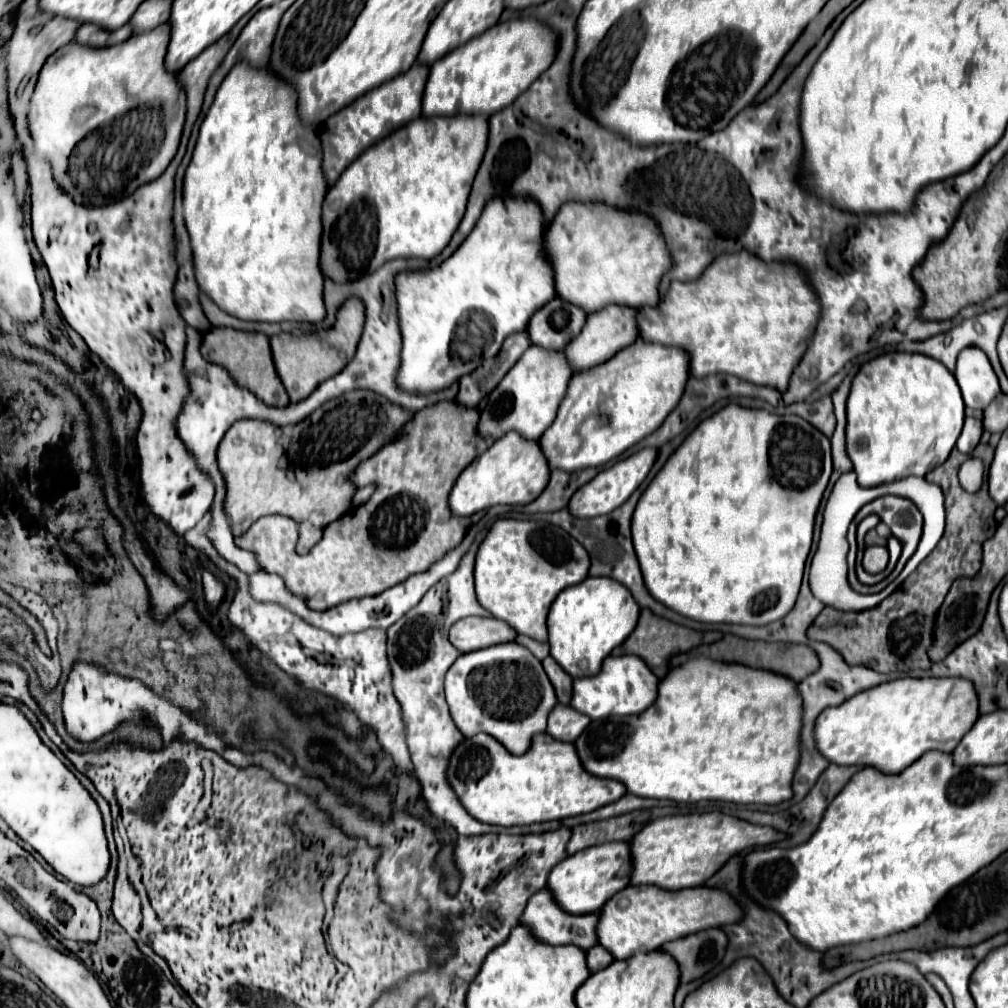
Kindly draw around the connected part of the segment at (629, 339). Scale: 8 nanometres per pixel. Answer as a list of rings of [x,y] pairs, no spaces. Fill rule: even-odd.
[[[605,309],[601,313],[595,313],[593,317],[587,317],[581,333],[563,347],[565,359],[567,359],[569,367],[573,369],[573,373],[587,371],[595,365],[601,365],[601,363],[609,361],[621,349],[635,343],[637,341],[635,313],[637,313],[637,309]]]

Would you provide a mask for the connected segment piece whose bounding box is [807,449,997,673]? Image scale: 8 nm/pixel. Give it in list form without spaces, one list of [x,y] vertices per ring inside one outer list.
[[[953,449],[945,465],[939,465],[937,469],[929,471],[925,477],[927,481],[937,483],[945,495],[947,527],[937,549],[933,549],[933,553],[929,553],[929,557],[921,561],[917,571],[905,579],[901,589],[889,595],[879,607],[859,611],[859,613],[847,613],[839,619],[839,625],[833,623],[833,609],[825,607],[821,615],[815,619],[815,623],[809,627],[807,631],[809,639],[831,645],[837,653],[841,653],[847,665],[865,665],[869,669],[875,669],[877,673],[931,667],[927,649],[933,641],[935,615],[947,591],[951,589],[953,581],[963,575],[973,577],[981,569],[981,547],[997,527],[993,519],[997,505],[987,493],[987,483],[983,481],[983,487],[977,493],[967,493],[959,485],[957,471],[965,459],[967,459],[965,455]]]

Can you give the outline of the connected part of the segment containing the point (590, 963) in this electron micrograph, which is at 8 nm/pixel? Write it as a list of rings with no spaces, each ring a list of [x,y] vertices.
[[[597,945],[587,951],[587,967],[589,967],[591,973],[605,969],[609,963],[611,963],[609,953],[605,953],[603,949],[597,949]]]

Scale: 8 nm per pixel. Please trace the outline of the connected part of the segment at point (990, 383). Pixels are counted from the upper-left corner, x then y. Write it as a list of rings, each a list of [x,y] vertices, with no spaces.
[[[967,347],[959,353],[955,379],[969,409],[983,411],[993,401],[993,397],[1001,393],[997,375],[987,355],[979,347]]]

